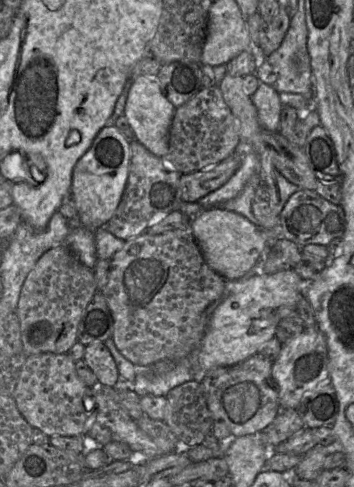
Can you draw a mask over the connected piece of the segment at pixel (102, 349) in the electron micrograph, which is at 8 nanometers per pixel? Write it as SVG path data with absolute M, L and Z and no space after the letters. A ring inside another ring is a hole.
M96 342L86 346L83 360L96 375L99 384L113 387L117 383L118 369L104 342Z

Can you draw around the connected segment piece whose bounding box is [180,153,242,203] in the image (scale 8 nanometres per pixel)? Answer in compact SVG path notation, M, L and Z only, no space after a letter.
M233 153L220 163L180 177L181 198L185 203L198 202L208 193L225 184L241 163L241 154Z

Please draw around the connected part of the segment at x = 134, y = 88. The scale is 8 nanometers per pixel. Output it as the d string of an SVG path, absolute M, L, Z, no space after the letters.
M157 75L133 77L124 114L133 130L134 139L145 146L152 154L164 158L169 149L169 136L176 108L161 91Z

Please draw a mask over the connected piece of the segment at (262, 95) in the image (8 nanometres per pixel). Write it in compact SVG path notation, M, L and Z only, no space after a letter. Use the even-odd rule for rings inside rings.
M260 82L251 99L257 109L260 124L268 131L278 132L283 106L279 92L272 86Z

